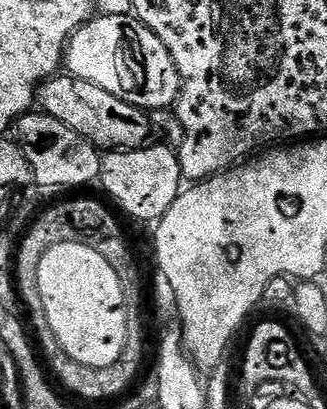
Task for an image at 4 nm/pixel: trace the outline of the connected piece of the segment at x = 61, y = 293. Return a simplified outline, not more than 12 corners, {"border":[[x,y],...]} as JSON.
{"border":[[86,241],[38,266],[58,346],[110,367],[128,337],[115,270]]}

